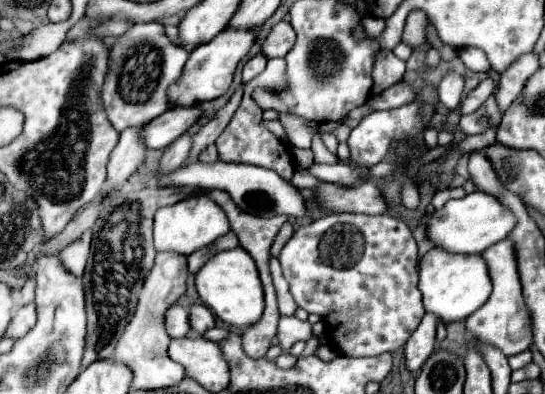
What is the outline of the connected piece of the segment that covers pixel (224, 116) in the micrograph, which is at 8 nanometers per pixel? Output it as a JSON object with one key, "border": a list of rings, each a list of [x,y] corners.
{"border":[[[243,85],[233,93],[231,101],[215,115],[215,119],[211,119],[205,127],[199,129],[197,135],[193,135],[193,147],[191,147],[191,151],[189,151],[189,161],[197,161],[199,153],[201,153],[207,145],[211,145],[211,143],[217,141],[217,137],[223,133],[223,129],[225,129],[227,123],[231,121],[233,113],[237,111],[237,107],[239,107],[239,103],[241,103],[241,95],[243,95]]]}

